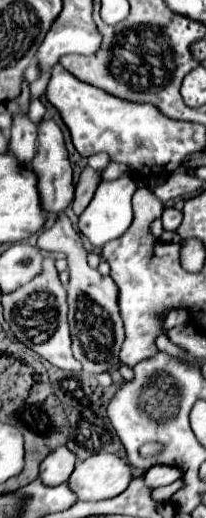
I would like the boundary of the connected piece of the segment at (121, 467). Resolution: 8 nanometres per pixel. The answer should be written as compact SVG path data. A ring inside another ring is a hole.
M96 453L78 461L68 485L80 501L102 501L120 495L132 481L130 465L118 455Z

